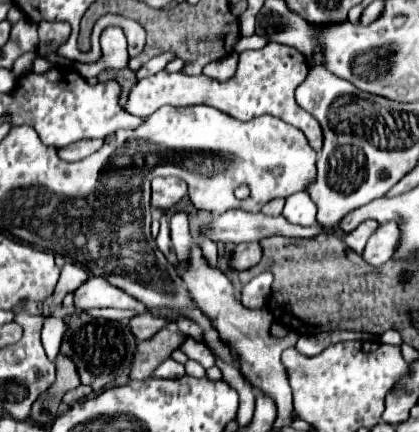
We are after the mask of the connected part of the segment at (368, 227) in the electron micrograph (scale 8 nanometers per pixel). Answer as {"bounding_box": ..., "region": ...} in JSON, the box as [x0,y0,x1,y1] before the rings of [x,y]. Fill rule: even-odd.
{"bounding_box":[345,220,379,254],"region":[[[365,220],[363,224],[357,226],[357,230],[349,232],[349,234],[345,236],[345,244],[347,244],[351,250],[355,250],[355,252],[361,254],[363,248],[365,248],[365,244],[367,244],[367,240],[369,240],[369,236],[373,234],[373,230],[377,230],[377,226],[379,226],[379,222]]]}

